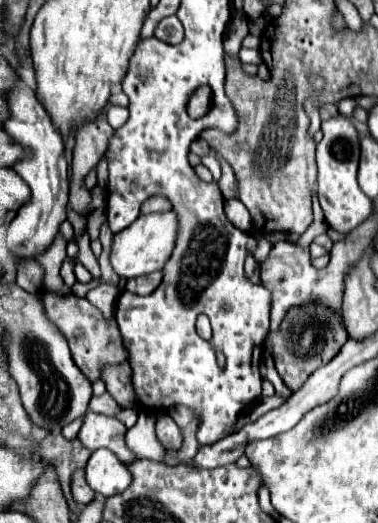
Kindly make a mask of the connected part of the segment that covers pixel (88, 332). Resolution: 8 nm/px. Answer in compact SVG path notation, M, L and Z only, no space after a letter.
M57 234L55 242L51 244L51 248L37 258L37 262L45 268L43 288L37 292L37 296L39 296L39 300L43 302L49 320L51 320L51 322L63 332L63 336L67 338L69 348L71 348L71 354L73 354L73 360L75 360L75 364L79 366L79 370L81 370L91 382L95 382L95 380L101 378L101 368L103 368L103 364L119 364L119 362L125 362L129 356L127 356L127 350L123 348L123 338L121 338L119 326L115 324L115 318L107 320L107 318L103 316L103 312L99 312L87 298L79 298L79 296L75 296L75 294L71 292L71 288L63 286L63 280L61 280L61 276L59 276L59 268L61 268L63 260L67 258L65 246L67 246L67 242Z

